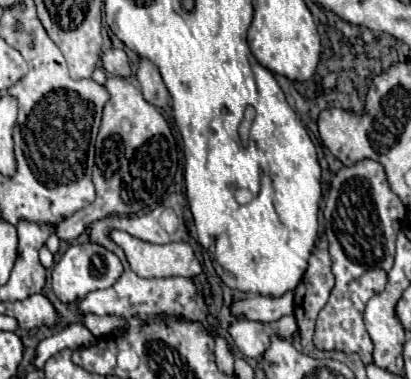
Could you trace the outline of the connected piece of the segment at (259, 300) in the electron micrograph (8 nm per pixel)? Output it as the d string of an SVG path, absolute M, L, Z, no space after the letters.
M286 292L278 298L270 298L270 296L250 296L242 302L236 302L232 306L234 316L242 314L248 320L256 320L256 322L276 322L282 316L294 314L294 294Z

